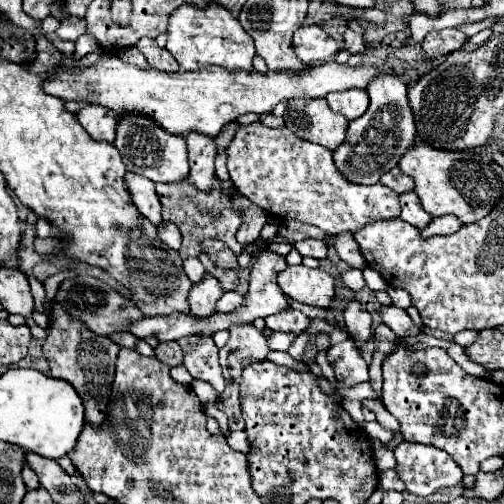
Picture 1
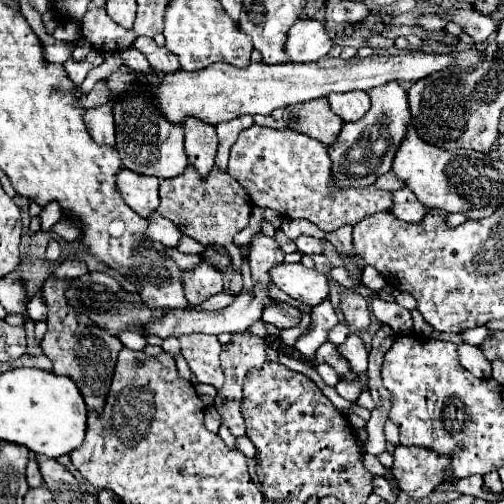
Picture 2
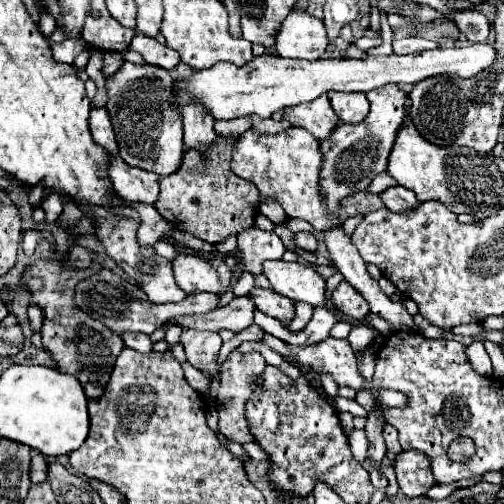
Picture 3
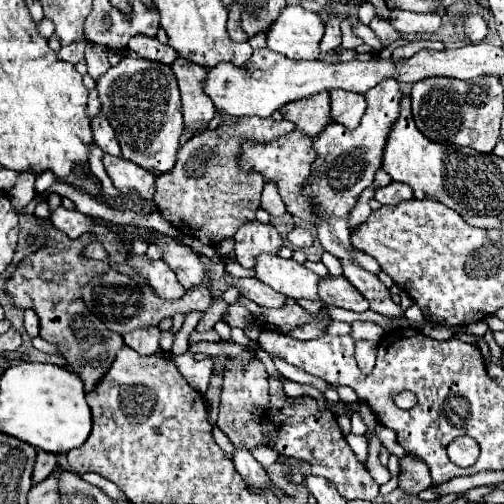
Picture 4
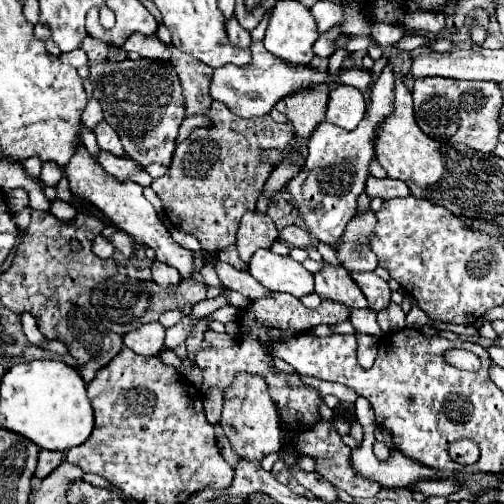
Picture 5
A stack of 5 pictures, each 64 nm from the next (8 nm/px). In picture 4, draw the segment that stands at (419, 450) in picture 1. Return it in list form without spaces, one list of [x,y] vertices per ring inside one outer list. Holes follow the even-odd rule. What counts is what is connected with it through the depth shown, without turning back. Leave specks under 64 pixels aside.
[[[406,454],[400,458],[400,476],[398,476],[398,486],[408,494],[416,496],[422,490],[430,488],[432,476],[428,472],[428,466],[417,456]]]

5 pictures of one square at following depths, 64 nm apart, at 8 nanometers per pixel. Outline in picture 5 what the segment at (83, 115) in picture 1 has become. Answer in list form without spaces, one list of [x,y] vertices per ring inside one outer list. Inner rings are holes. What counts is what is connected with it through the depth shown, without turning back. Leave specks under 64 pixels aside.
[[[103,121],[99,123],[93,131],[96,135],[100,149],[105,150],[106,152],[112,152],[114,156],[126,156],[120,138],[116,136],[116,132],[114,132],[114,129],[108,124],[108,122]]]

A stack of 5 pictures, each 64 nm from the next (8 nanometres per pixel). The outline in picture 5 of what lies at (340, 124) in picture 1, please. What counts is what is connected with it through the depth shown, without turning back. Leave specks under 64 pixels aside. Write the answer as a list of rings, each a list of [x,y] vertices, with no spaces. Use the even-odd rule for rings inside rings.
[[[328,86],[312,88],[312,92],[304,90],[300,92],[300,96],[280,100],[280,104],[276,104],[276,110],[282,112],[294,124],[294,132],[302,140],[308,140],[316,126],[324,120],[328,108],[328,92]]]

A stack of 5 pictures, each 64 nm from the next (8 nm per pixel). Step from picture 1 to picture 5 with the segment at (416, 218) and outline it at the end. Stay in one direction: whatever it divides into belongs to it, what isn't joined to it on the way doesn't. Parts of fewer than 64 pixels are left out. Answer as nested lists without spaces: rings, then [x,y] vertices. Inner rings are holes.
[[[368,178],[366,184],[366,192],[370,198],[382,198],[382,200],[390,200],[390,198],[404,198],[410,194],[410,188],[402,182],[402,180],[392,180],[392,178]]]

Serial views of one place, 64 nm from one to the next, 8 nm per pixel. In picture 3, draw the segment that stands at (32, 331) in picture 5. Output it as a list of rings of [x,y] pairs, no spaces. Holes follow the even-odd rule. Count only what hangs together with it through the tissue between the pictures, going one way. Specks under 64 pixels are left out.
[[[30,304],[30,306],[28,306],[28,318],[30,318],[32,330],[38,332],[40,326],[42,326],[42,322],[44,322],[44,312],[42,312],[42,308],[36,306],[36,304]]]

